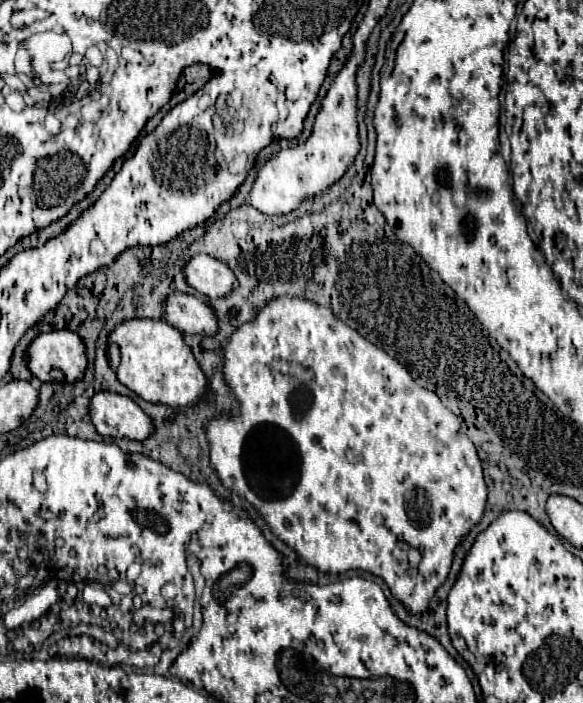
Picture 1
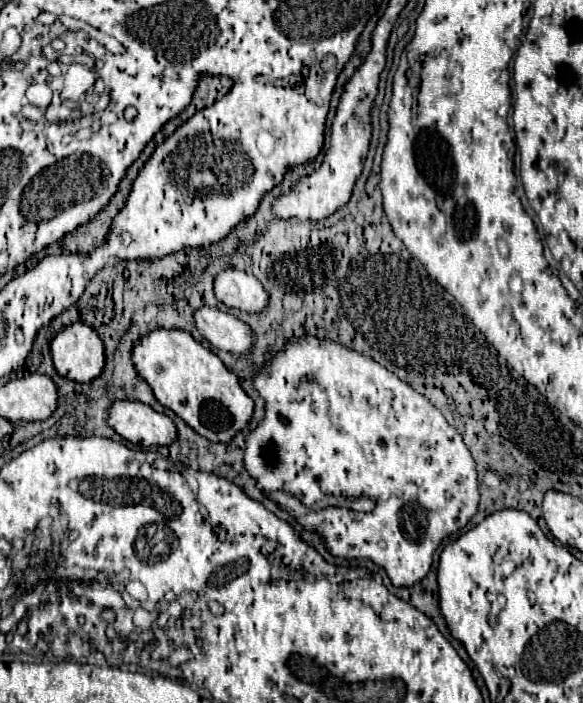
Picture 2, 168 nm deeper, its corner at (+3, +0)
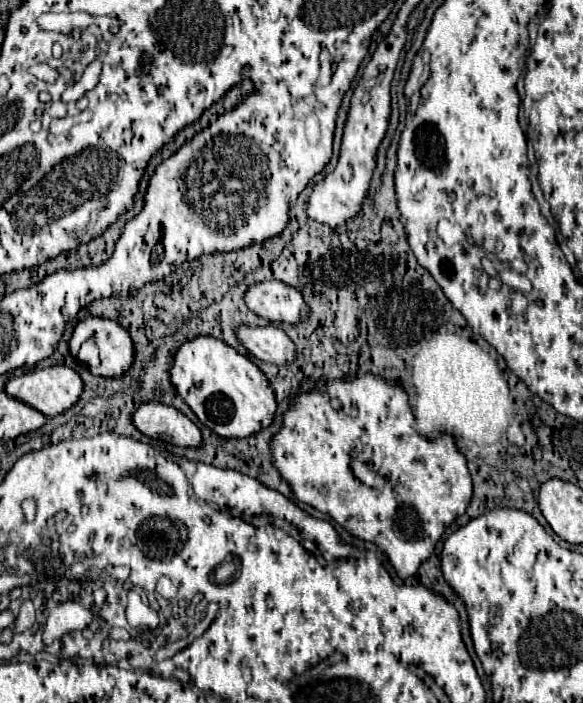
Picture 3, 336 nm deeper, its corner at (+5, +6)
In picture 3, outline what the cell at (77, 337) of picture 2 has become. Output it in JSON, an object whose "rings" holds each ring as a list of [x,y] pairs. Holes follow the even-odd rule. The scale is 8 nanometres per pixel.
{"rings":[[[95,316],[81,320],[75,326],[69,342],[71,356],[77,356],[81,344],[89,338],[95,340],[101,356],[101,366],[93,368],[95,376],[117,378],[131,370],[135,360],[135,346],[129,332],[121,324],[105,318],[95,318]]]}

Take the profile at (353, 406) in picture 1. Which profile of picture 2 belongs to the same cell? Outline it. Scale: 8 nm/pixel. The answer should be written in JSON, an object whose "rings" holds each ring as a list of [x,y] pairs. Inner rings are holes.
{"rings":[[[307,334],[299,336],[299,338],[291,336],[285,342],[285,346],[275,352],[275,360],[271,362],[269,368],[271,368],[271,374],[263,374],[263,386],[255,386],[259,396],[265,400],[265,408],[263,408],[265,414],[259,420],[257,428],[245,436],[243,466],[245,466],[247,474],[257,482],[257,486],[261,488],[261,492],[265,496],[269,496],[275,490],[281,490],[289,496],[295,496],[297,500],[303,498],[303,506],[307,506],[307,514],[301,516],[299,524],[309,532],[317,532],[333,556],[367,558],[387,570],[387,576],[391,578],[393,586],[413,586],[413,584],[421,582],[431,568],[431,556],[437,550],[437,546],[441,544],[441,540],[445,536],[449,536],[451,532],[459,532],[475,516],[477,506],[479,506],[479,484],[475,480],[475,476],[477,476],[475,460],[473,460],[469,448],[465,446],[461,434],[445,420],[445,416],[423,394],[415,392],[407,382],[399,380],[391,370],[387,370],[379,362],[363,356],[361,352],[355,352],[355,350],[343,346],[341,342],[319,338],[319,336],[307,336]],[[329,496],[345,496],[347,500],[373,498],[375,502],[383,502],[383,504],[375,504],[375,510],[371,514],[361,514],[351,508],[333,506],[333,504],[325,502]]]}

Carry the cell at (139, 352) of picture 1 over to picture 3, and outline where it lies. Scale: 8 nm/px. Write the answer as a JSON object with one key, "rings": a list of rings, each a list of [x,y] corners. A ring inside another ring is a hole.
{"rings":[[[211,336],[185,342],[173,356],[171,380],[197,418],[225,438],[247,438],[273,422],[277,400],[267,376],[247,356]]]}

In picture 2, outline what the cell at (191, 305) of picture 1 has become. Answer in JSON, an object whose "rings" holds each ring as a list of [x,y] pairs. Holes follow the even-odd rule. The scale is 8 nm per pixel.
{"rings":[[[201,306],[193,312],[197,332],[215,348],[243,354],[253,344],[251,328],[229,312],[221,312],[215,306]]]}

